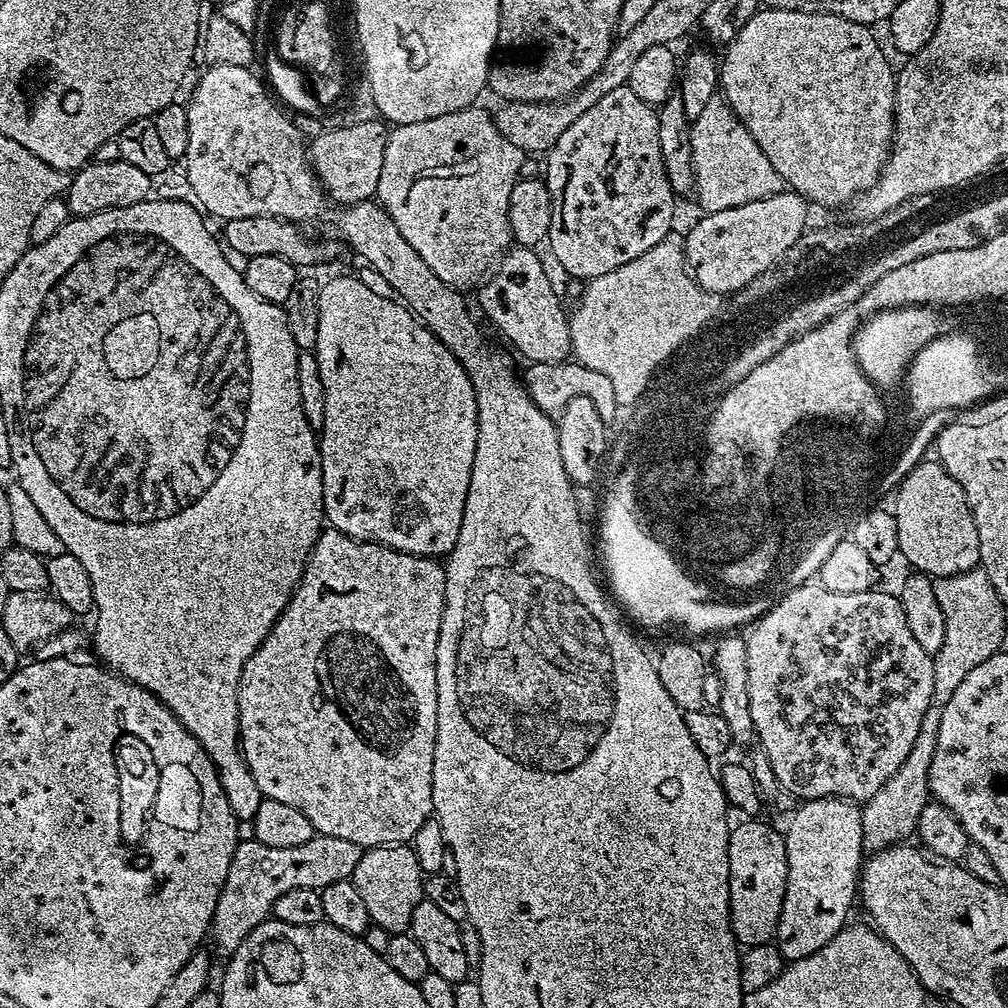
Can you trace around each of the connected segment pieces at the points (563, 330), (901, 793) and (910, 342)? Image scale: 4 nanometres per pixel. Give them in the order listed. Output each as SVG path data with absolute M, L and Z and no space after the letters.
M523 246L509 247L499 261L500 273L480 292L480 308L509 340L507 343L525 356L525 361L533 364L567 361L574 348L570 316L567 311L564 313L564 304L536 254Z
M981 568L960 572L958 575L937 577L933 581L935 598L945 620L943 644L934 656L934 692L932 702L924 715L918 738L898 774L874 794L864 805L860 814L864 847L868 850L883 850L909 839L916 830L922 810L930 802L928 791L928 770L934 746L941 710L966 674L974 666L999 651L1004 634L1004 612L1006 612L997 592L990 585L988 575Z
M919 307L884 309L871 317L867 317L852 336L852 353L858 361L861 370L878 390L885 385L892 386L901 383L905 371L913 357L929 344L931 333L924 332L924 324L920 321Z

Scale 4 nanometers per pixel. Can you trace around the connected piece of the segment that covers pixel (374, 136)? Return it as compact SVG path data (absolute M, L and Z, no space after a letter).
M379 119L359 123L358 126L348 126L341 123L338 128L332 128L329 132L320 132L313 140L310 140L310 163L312 171L316 173L317 181L334 203L339 206L349 204L361 204L364 200L371 200L378 190L378 178L382 178L382 158L384 157L384 142L386 128Z

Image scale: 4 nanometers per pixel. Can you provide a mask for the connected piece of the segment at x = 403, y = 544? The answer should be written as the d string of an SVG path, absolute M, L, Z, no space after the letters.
M336 276L333 280L320 284L318 342L314 351L318 374L322 378L322 390L326 394L324 426L318 432L324 518L331 527L347 536L355 536L357 540L370 540L415 556L444 558L454 550L458 542L458 530L462 530L462 514L466 510L466 494L470 490L474 450L478 446L478 402L474 386L458 358L454 358L452 351L427 326L420 323L416 315L399 299L388 296L375 292L356 276Z

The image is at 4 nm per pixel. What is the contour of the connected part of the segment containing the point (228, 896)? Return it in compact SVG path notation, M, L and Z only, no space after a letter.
M313 835L310 842L302 846L266 846L255 838L241 839L234 850L218 906L212 915L210 941L216 947L215 955L227 958L242 946L246 934L254 930L263 920L272 916L274 902L290 890L299 888L321 889L330 886L330 882L351 880L354 866L360 861L361 848L354 842L345 842L343 838L330 838Z

